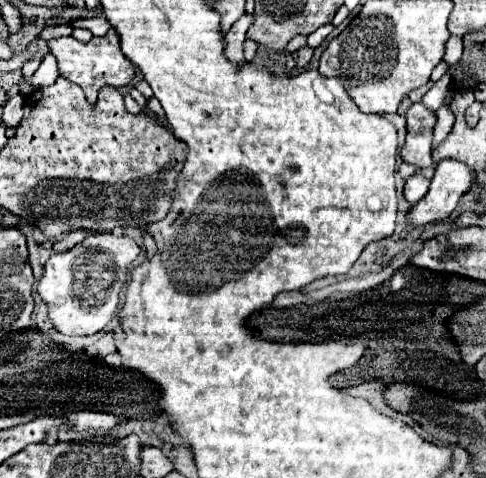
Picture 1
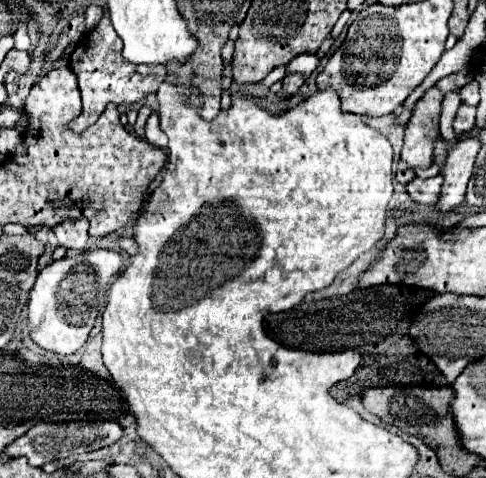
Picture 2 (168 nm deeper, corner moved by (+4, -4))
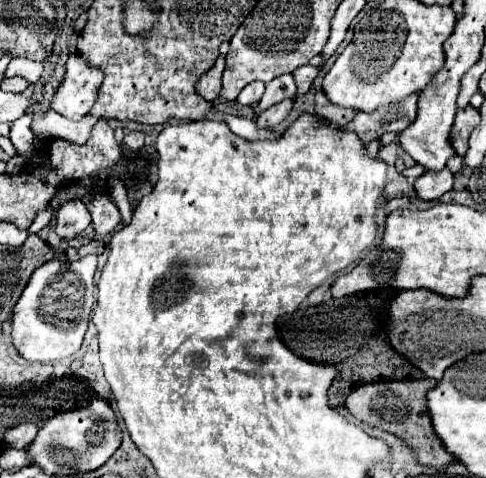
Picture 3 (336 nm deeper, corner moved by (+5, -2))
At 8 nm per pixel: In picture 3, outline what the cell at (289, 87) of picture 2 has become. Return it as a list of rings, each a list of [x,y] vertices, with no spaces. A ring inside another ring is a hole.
[[[289,98],[279,102],[279,104],[275,104],[275,106],[271,106],[269,110],[265,110],[259,116],[257,128],[275,128],[277,124],[281,124],[287,118],[287,114],[291,112],[291,106],[293,106],[293,100],[289,100]]]

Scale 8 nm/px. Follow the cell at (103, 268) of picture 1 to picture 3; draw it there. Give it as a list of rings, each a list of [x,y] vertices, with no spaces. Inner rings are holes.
[[[85,256],[75,262],[51,260],[33,272],[11,316],[11,340],[21,358],[27,362],[49,362],[79,352],[95,302],[95,290],[91,290],[95,270],[97,256]]]

